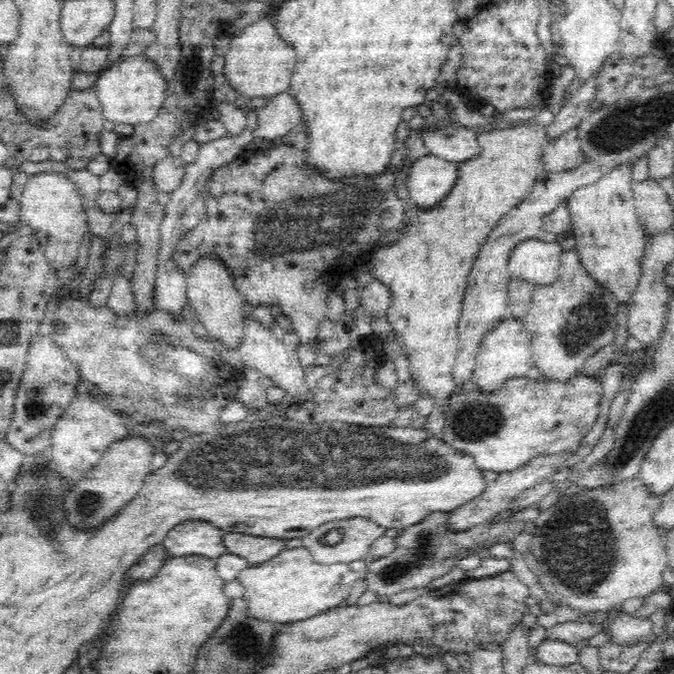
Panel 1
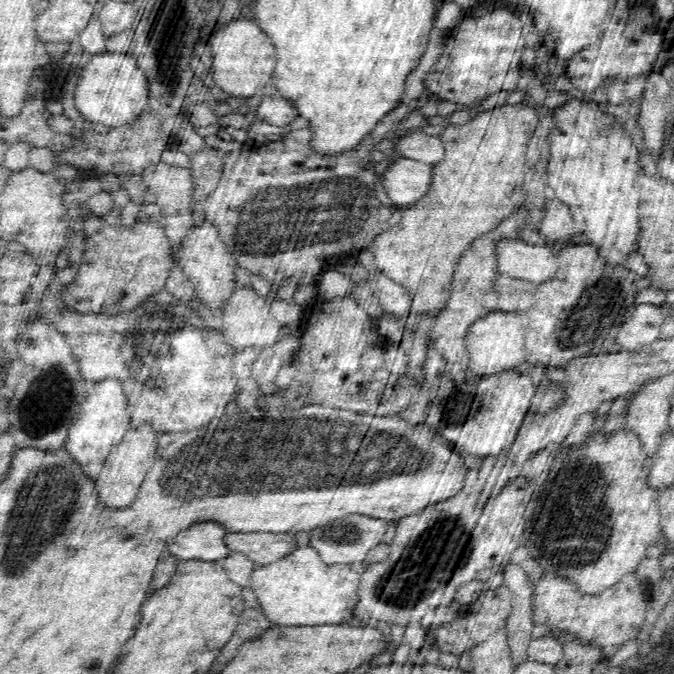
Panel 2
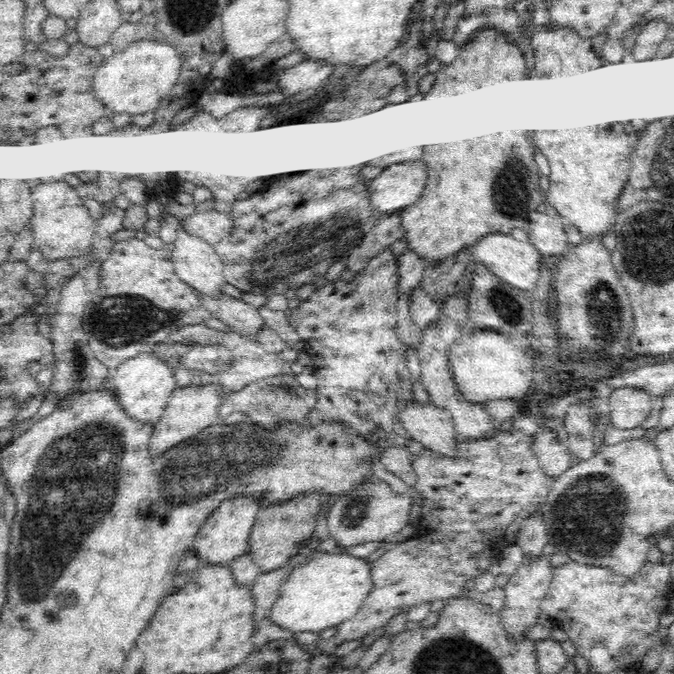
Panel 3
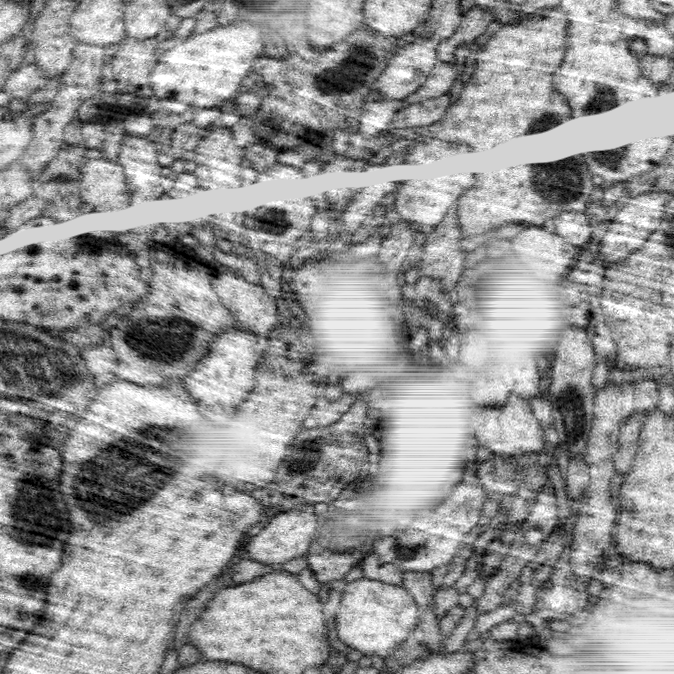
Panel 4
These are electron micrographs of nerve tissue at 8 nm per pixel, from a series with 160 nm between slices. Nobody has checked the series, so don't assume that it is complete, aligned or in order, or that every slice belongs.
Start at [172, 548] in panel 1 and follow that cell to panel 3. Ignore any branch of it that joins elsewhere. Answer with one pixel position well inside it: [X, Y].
[226, 534]

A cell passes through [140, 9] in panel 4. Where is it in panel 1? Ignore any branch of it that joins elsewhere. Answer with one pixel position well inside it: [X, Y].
[82, 19]

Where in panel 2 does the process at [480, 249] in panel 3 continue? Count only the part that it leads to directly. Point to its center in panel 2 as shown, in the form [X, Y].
[534, 265]

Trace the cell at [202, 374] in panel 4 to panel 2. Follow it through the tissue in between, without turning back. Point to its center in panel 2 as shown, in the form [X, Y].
[103, 421]

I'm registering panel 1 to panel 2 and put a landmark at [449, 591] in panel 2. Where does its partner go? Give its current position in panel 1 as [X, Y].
[445, 577]

